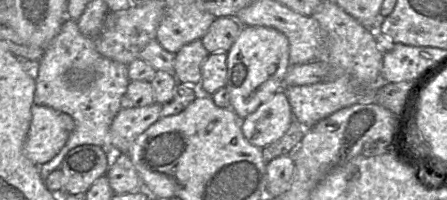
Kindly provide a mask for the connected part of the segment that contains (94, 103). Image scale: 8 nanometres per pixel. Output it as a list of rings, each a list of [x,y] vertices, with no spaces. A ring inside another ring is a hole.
[[[67,18],[59,33],[44,50],[37,69],[34,104],[47,106],[70,115],[74,120],[74,129],[69,132],[68,140],[60,152],[50,161],[39,166],[40,175],[45,180],[48,175],[58,169],[65,155],[73,148],[81,145],[110,147],[110,126],[121,109],[121,97],[126,94],[129,84],[128,65],[102,56],[96,50],[96,38],[84,36],[77,21]],[[92,67],[95,78],[86,87],[74,87],[65,81],[65,73],[70,68]]]

